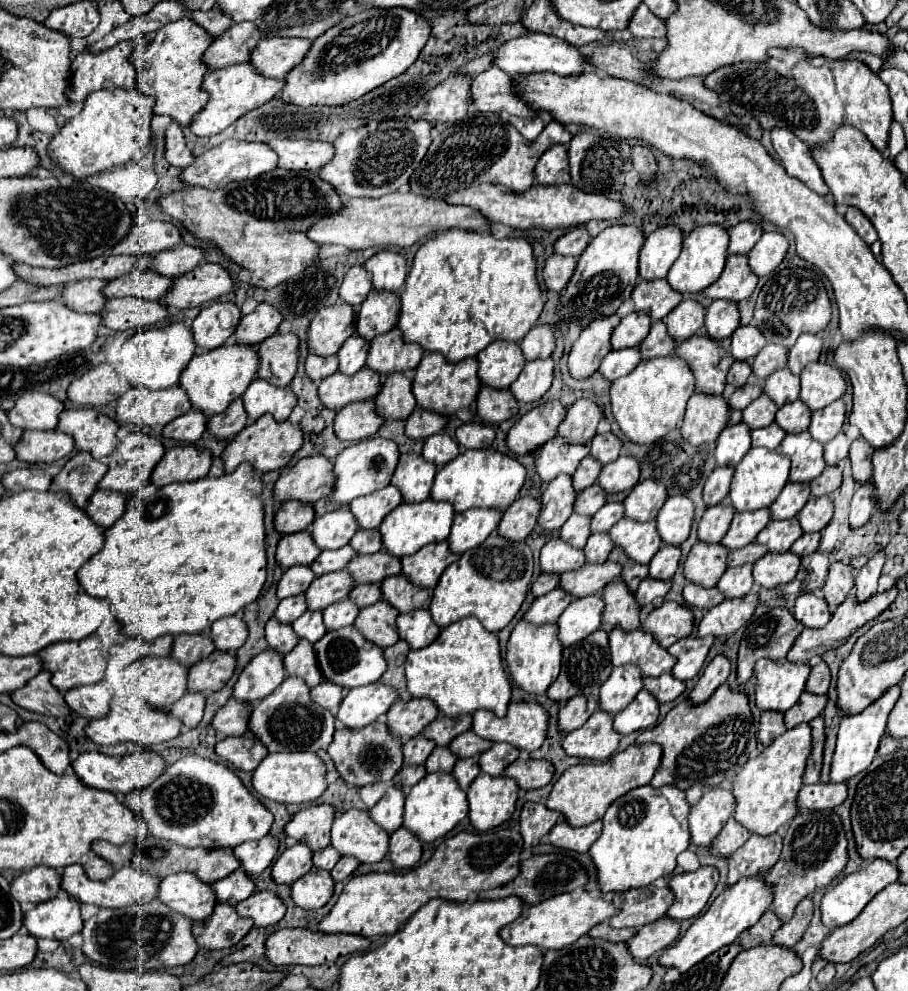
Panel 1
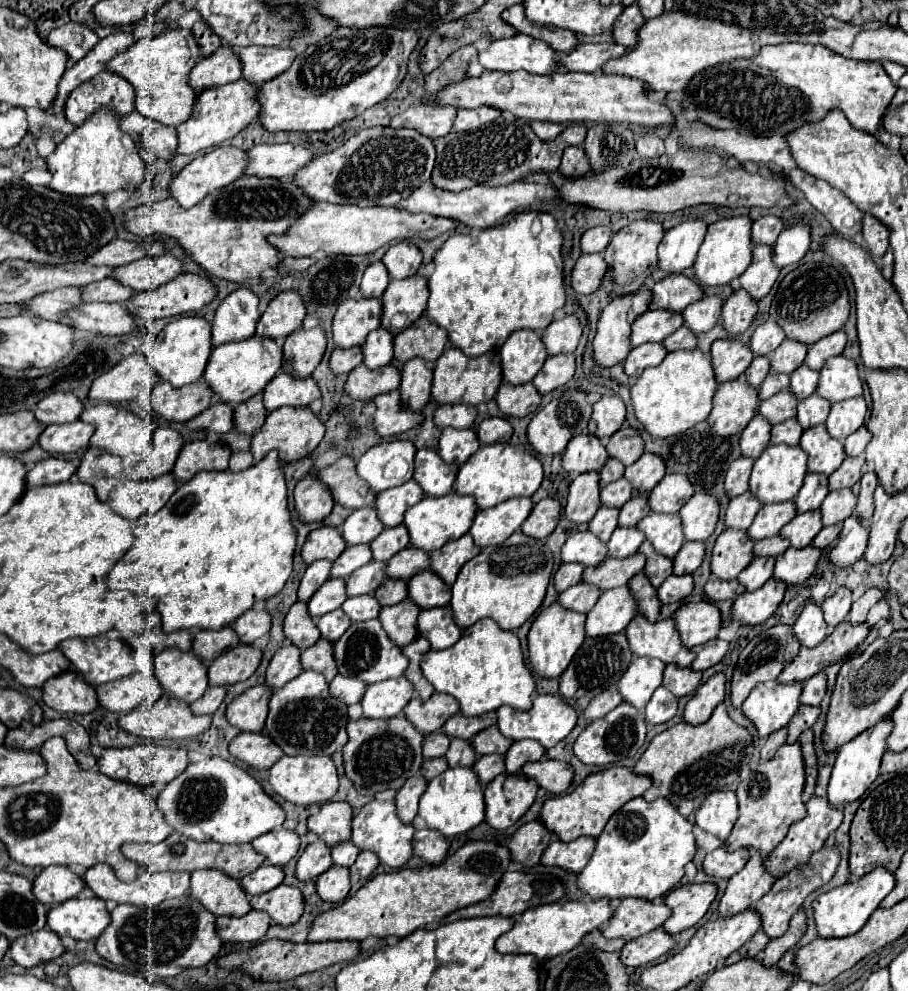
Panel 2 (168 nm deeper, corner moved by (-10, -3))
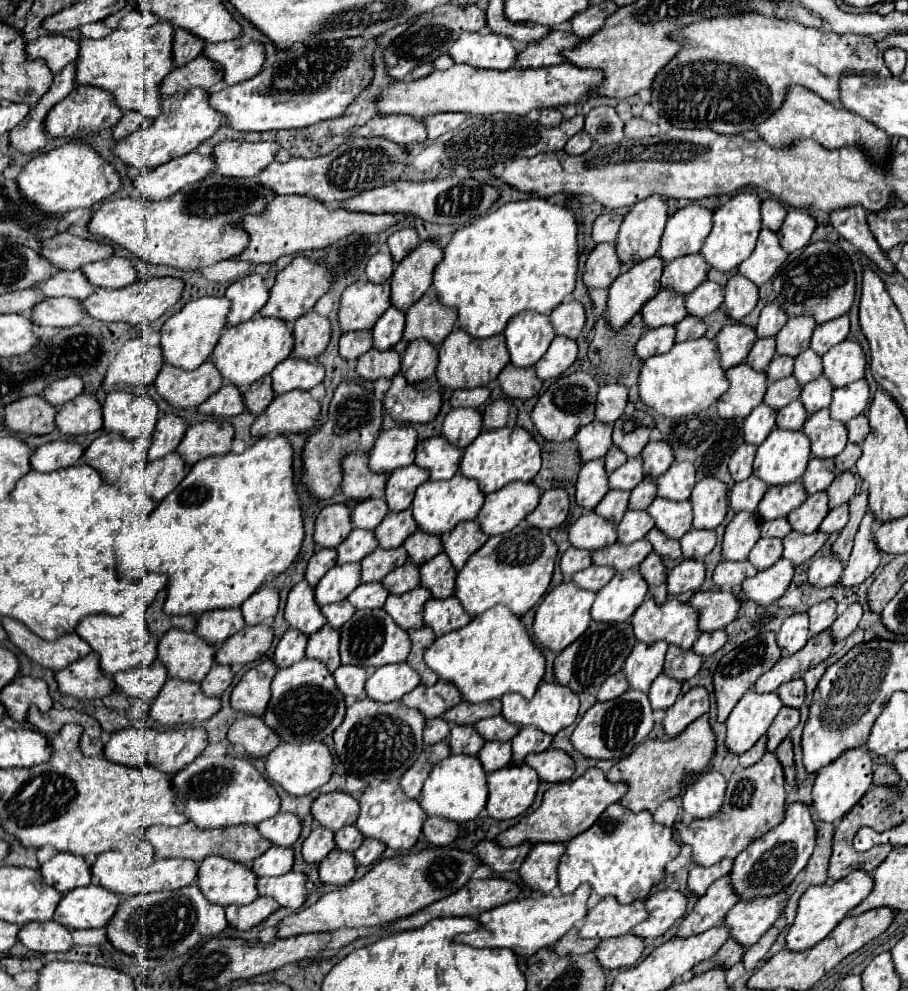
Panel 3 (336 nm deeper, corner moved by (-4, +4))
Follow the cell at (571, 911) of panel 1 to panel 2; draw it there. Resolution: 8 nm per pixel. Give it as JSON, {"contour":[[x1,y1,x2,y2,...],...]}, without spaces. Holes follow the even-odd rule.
{"contour":[[559,900,553,904,529,908,517,916,515,926,509,932,499,936,495,948,501,954,533,954,537,960,547,960,573,950,591,930,605,926,611,916,613,908,609,906,609,900]]}

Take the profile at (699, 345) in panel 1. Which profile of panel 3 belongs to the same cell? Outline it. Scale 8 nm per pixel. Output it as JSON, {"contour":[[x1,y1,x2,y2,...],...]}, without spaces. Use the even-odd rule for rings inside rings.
{"contour":[[743,323,725,325,715,339,721,351,721,367,729,369,743,363,755,341,757,341,757,333,753,327,747,327]]}

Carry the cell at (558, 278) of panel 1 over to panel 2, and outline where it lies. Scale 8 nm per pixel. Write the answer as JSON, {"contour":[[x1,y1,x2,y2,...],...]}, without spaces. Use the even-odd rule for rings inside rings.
{"contour":[[583,254,573,266,571,288,577,294,593,294,599,288,599,280,605,270,607,264,601,254]]}

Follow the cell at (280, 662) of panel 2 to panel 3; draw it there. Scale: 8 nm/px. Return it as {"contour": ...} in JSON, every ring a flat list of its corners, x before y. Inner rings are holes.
{"contour":[[287,629,287,633,283,635,283,639,279,641,277,649,275,649,275,665,279,669,293,665,295,661,301,661,305,657,305,647,307,647,307,639,309,635,301,633,299,629]]}

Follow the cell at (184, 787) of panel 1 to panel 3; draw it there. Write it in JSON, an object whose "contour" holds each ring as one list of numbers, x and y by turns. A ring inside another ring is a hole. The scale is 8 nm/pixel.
{"contour":[[197,757,189,767,173,775,177,807,201,829,249,823,257,825,279,811,279,795,273,785,247,761,239,757]]}

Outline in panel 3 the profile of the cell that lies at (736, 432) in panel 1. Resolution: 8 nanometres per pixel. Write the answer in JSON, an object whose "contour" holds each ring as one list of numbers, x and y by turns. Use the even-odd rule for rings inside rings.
{"contour":[[767,403,757,405,751,415,745,419,745,441,753,443,753,445,761,445,765,441,765,437,771,433,771,429,775,427,775,417,777,411,771,409]]}

